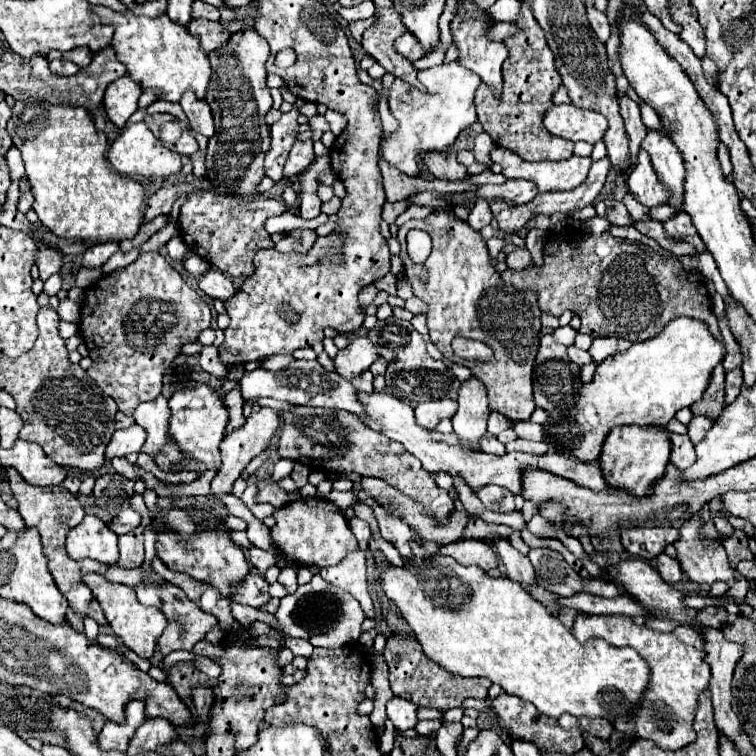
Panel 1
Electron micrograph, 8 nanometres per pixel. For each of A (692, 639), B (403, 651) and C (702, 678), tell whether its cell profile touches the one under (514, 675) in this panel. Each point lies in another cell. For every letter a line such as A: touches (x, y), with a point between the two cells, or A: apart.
A: apart
B: touches (444, 667)
C: touches (620, 646)

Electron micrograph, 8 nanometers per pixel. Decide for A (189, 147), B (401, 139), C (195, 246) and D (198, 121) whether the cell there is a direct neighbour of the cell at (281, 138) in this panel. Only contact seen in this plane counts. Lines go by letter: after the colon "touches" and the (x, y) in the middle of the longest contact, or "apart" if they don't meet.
A: apart
B: apart
C: touches (267, 151)
D: apart

